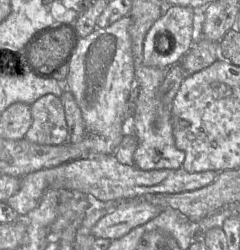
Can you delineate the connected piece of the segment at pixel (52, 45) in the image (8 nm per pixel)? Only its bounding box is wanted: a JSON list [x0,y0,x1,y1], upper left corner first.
[20,27,76,77]

